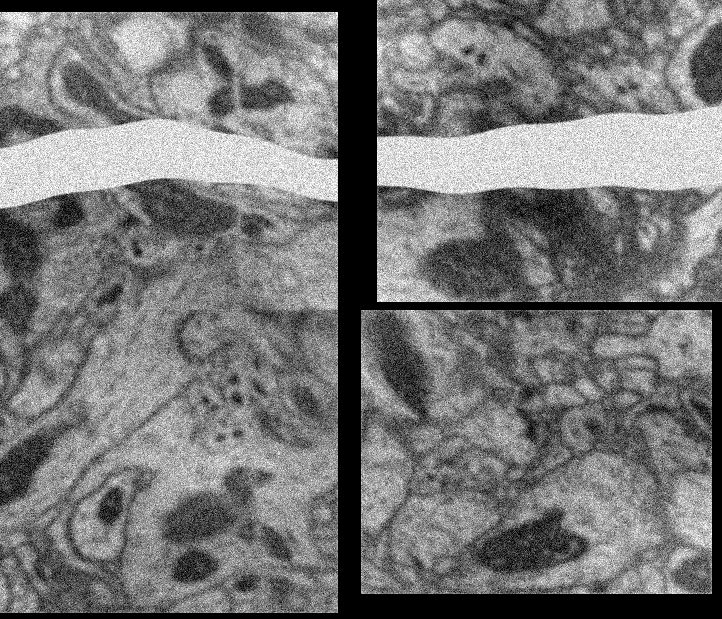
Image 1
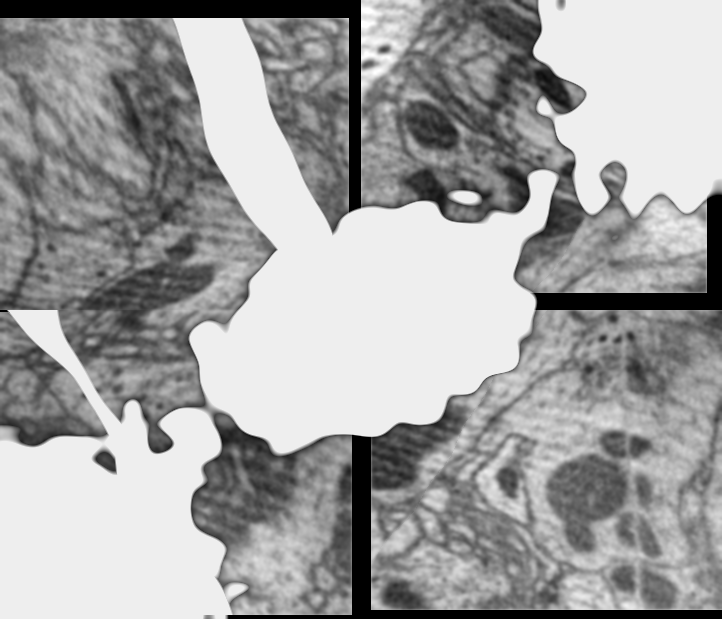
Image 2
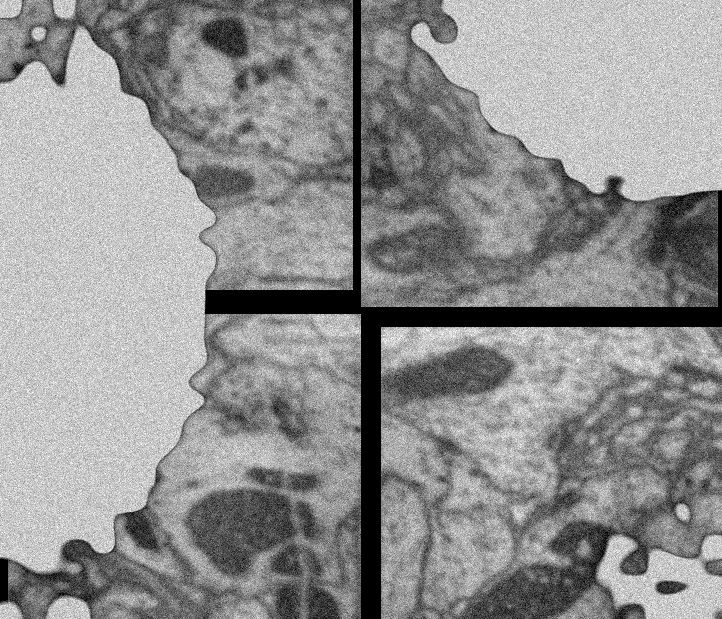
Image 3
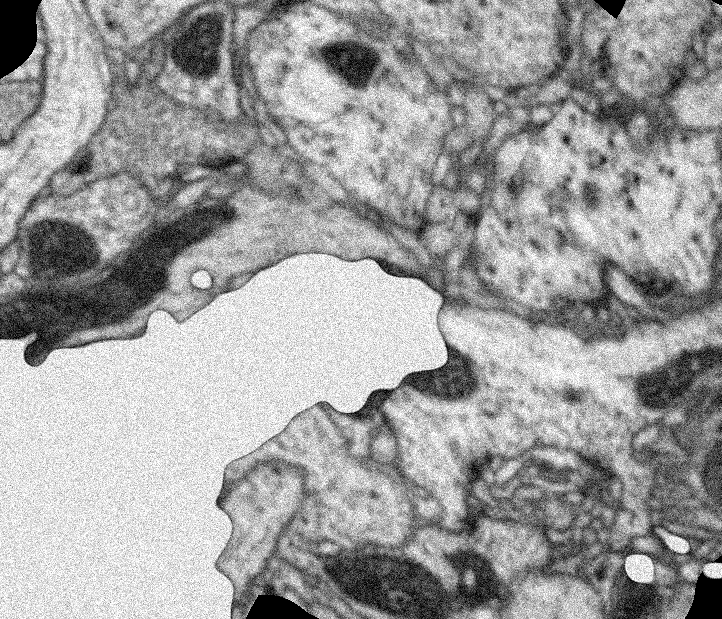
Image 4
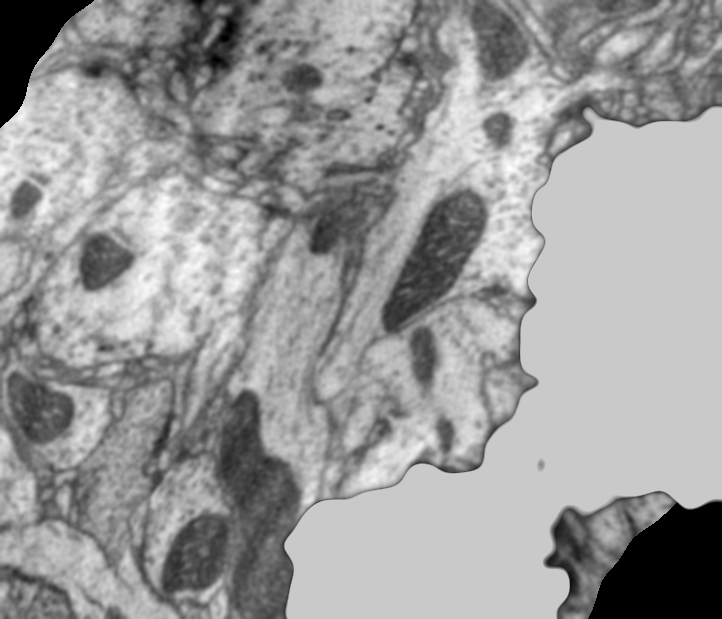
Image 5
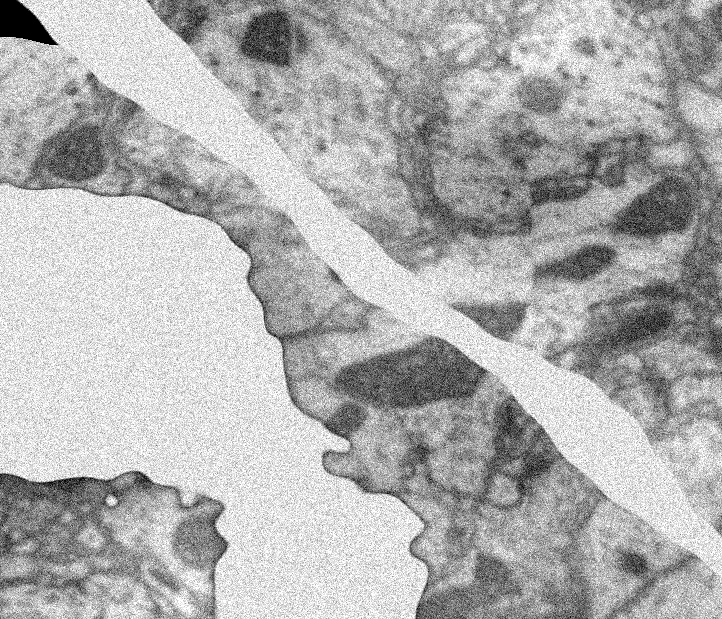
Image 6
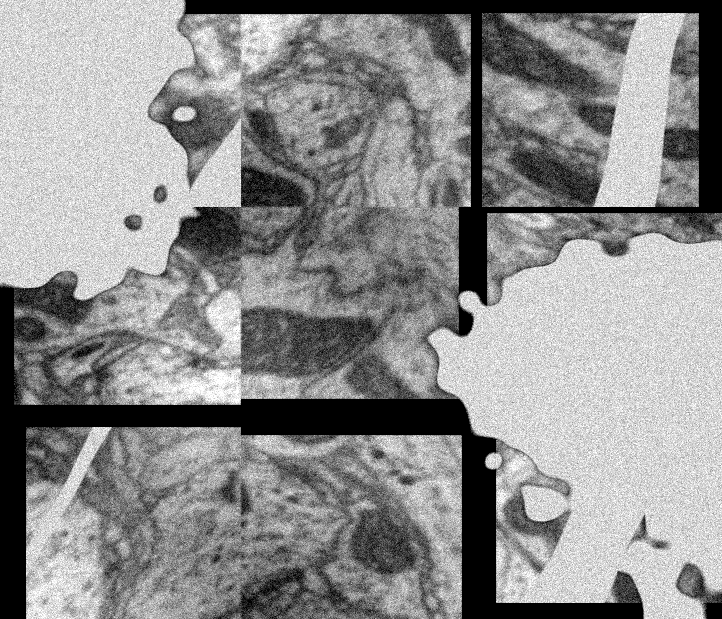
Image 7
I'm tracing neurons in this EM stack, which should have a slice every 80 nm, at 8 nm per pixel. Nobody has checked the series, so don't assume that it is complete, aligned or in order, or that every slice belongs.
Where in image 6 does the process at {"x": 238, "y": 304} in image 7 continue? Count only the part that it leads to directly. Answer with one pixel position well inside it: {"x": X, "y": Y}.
{"x": 52, "y": 541}

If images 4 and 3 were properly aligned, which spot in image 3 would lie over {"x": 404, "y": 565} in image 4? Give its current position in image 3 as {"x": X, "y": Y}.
{"x": 517, "y": 578}

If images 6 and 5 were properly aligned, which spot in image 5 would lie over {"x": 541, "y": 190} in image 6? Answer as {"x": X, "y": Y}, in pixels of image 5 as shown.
{"x": 406, "y": 116}

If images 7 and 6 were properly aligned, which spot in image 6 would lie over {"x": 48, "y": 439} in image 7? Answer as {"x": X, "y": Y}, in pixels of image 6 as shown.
{"x": 488, "y": 35}

